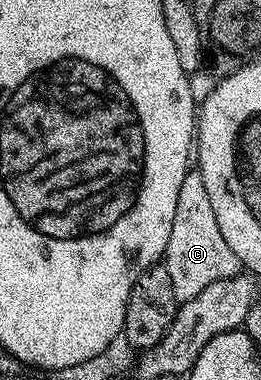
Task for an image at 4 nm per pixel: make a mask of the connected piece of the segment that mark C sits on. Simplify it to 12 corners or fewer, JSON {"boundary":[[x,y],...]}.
{"boundary":[[195,168],[165,265],[179,304],[241,270]]}

